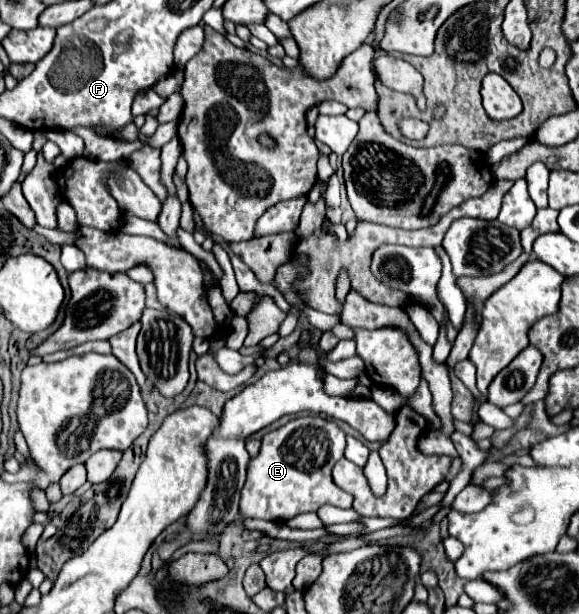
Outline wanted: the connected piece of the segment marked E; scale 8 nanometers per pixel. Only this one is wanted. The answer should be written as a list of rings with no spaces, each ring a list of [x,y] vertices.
[[[301,416],[271,430],[261,440],[259,456],[249,460],[247,482],[241,490],[241,512],[247,518],[289,520],[303,512],[317,512],[323,504],[351,508],[353,496],[343,492],[331,476],[337,460],[345,454],[345,432],[321,416]]]

